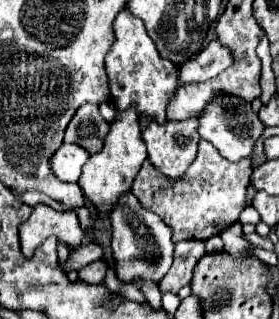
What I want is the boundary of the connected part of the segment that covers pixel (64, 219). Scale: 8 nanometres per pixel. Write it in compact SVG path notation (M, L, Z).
M37 204L29 220L19 228L23 254L31 256L47 236L57 236L59 242L67 242L75 248L83 238L83 230L79 230L79 220L73 212L59 212L47 204Z

